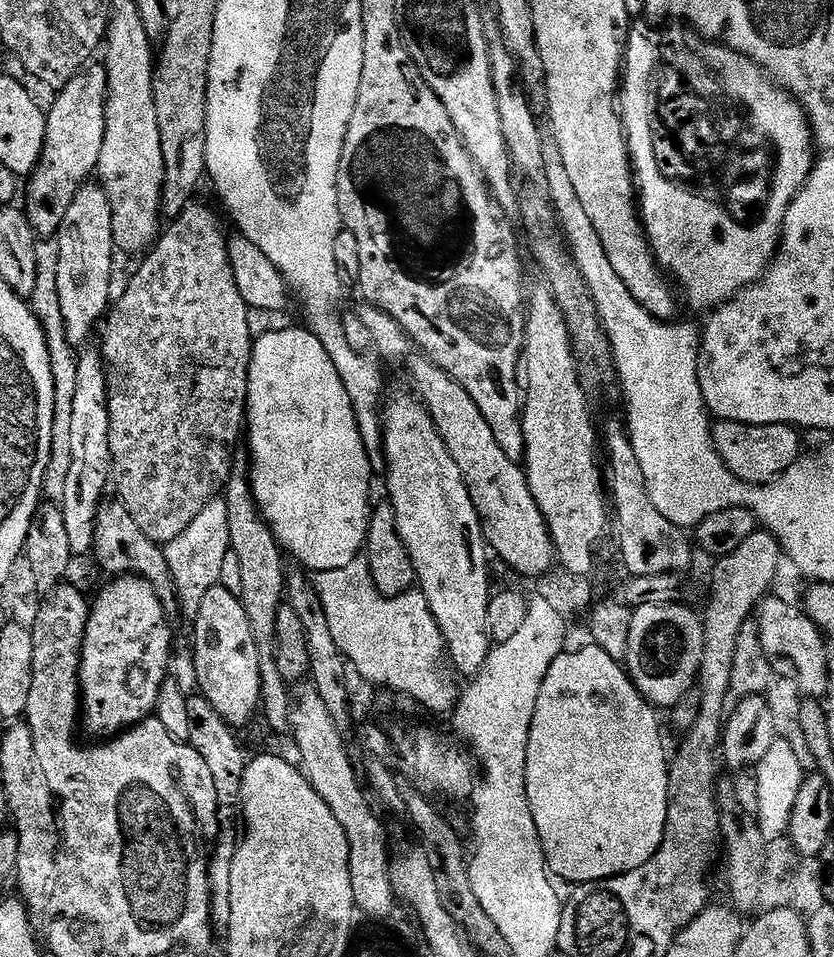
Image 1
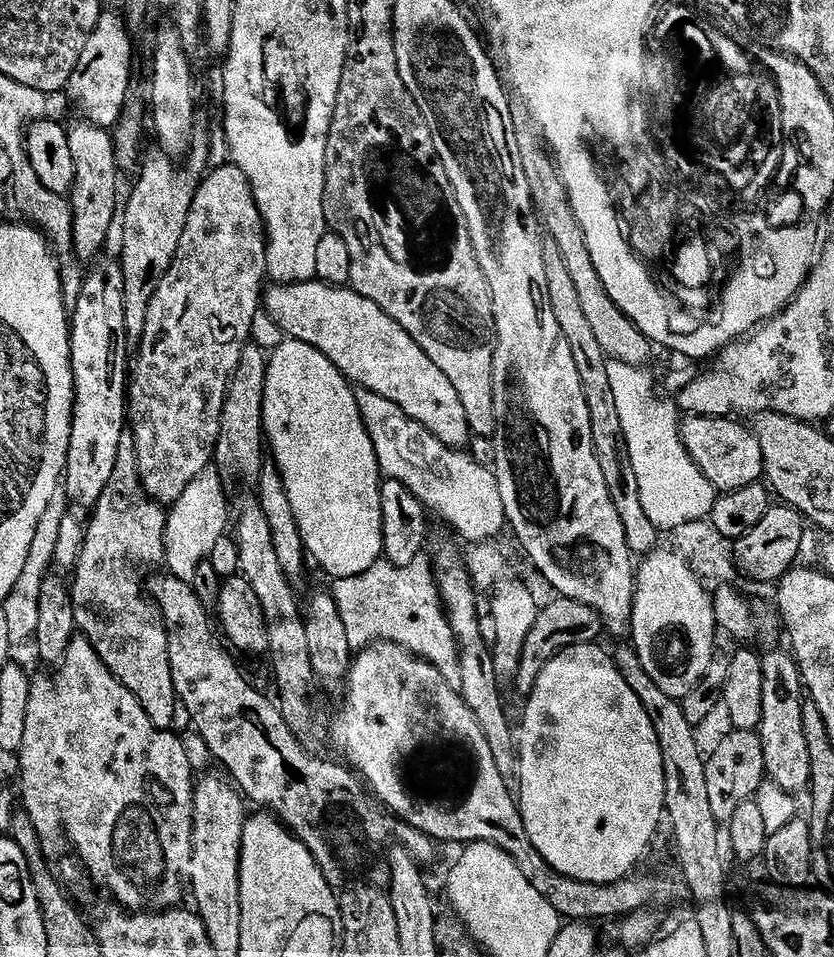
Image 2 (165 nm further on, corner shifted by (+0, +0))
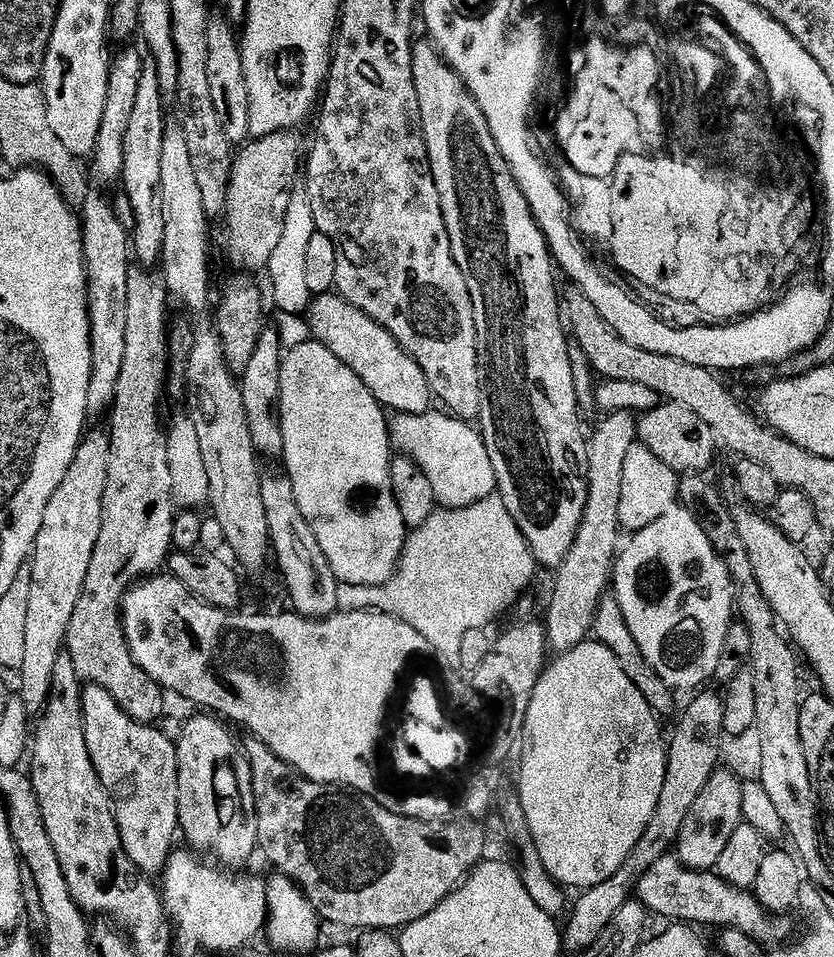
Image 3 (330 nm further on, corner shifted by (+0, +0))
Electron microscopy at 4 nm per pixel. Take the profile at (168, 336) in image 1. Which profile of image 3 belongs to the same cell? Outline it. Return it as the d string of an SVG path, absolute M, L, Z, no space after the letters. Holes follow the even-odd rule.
M289 130L275 132L270 136L261 136L245 143L235 153L226 194L226 206L224 207L224 216L226 221L228 220L228 225L224 228L224 248L228 251L229 258L244 271L241 273L252 274L248 272L256 272L259 268L260 271L267 269L270 254L274 254L278 241L282 239L286 226L286 214L294 195L292 187L296 184L296 171L299 168L301 171L302 168L300 140L296 135L295 131Z

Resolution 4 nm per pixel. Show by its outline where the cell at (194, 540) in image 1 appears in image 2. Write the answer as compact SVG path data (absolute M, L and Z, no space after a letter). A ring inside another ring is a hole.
M209 466L202 474L198 474L186 490L182 490L182 498L171 505L167 513L168 521L164 531L164 564L167 571L189 582L198 574L198 566L208 558L214 550L218 538L222 538L230 528L230 512L228 516L228 496L224 493L225 481L221 480L219 471Z

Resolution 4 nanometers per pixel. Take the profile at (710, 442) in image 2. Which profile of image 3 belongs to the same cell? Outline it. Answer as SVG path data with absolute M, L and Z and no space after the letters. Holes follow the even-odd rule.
M662 402L654 410L643 413L638 420L638 440L677 474L707 473L707 468L716 460L718 441L710 426L706 426L694 410L686 410L686 406L681 404Z

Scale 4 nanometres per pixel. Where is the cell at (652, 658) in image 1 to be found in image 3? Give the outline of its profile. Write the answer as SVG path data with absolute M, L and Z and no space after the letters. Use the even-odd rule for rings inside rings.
M676 510L670 520L663 516L650 522L650 526L629 539L632 540L629 544L627 541L623 545L614 565L614 595L626 618L626 626L630 626L630 634L634 634L634 642L638 642L646 662L650 662L668 687L699 689L704 686L699 684L711 681L718 670L722 642L726 642L726 634L734 623L734 589L724 557L716 553L710 538L706 538L699 519L691 511ZM670 520L673 524L668 532Z

